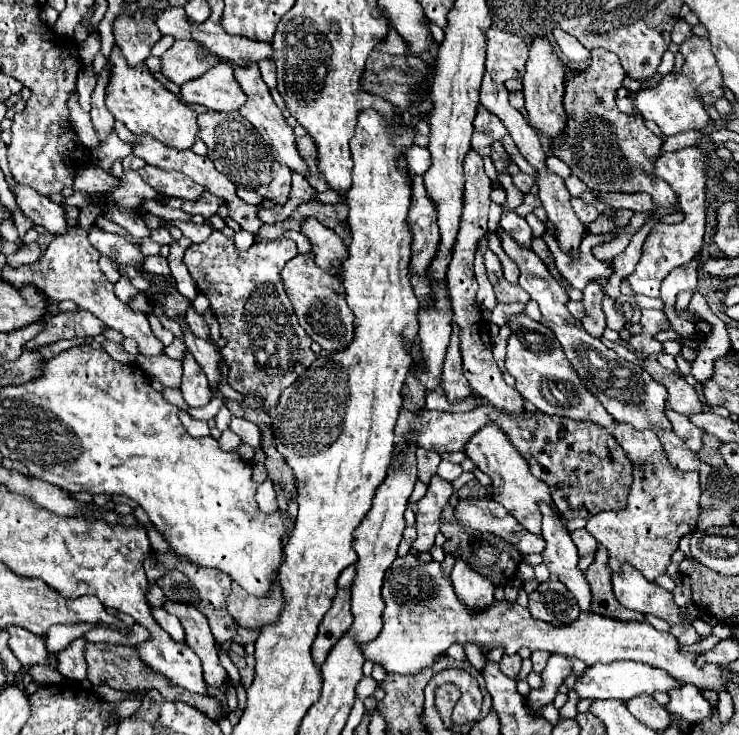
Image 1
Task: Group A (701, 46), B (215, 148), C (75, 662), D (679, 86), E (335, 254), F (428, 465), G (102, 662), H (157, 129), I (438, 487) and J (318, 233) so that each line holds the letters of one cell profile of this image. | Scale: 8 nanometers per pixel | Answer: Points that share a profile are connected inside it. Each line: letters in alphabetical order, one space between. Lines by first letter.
A D
B
C
E J
F
G
H
I

